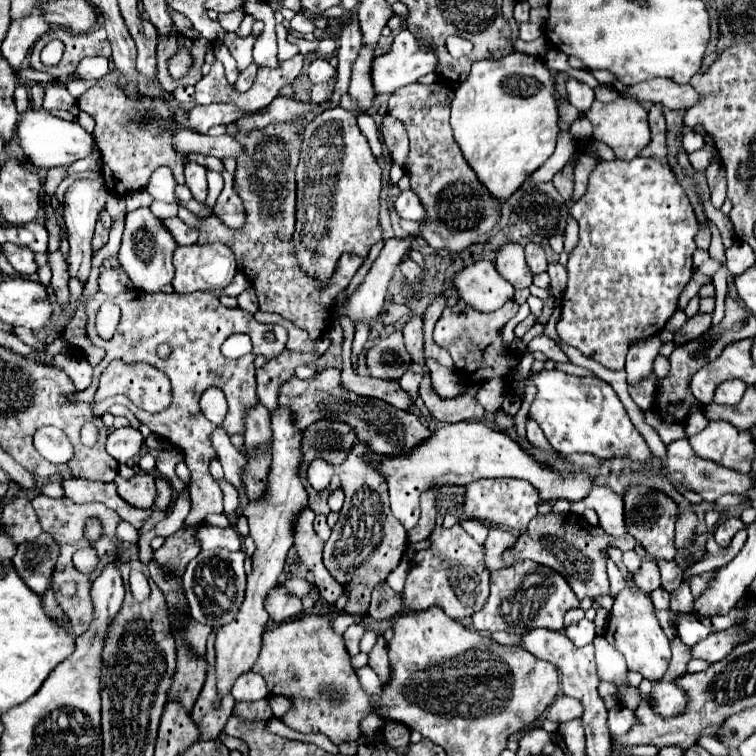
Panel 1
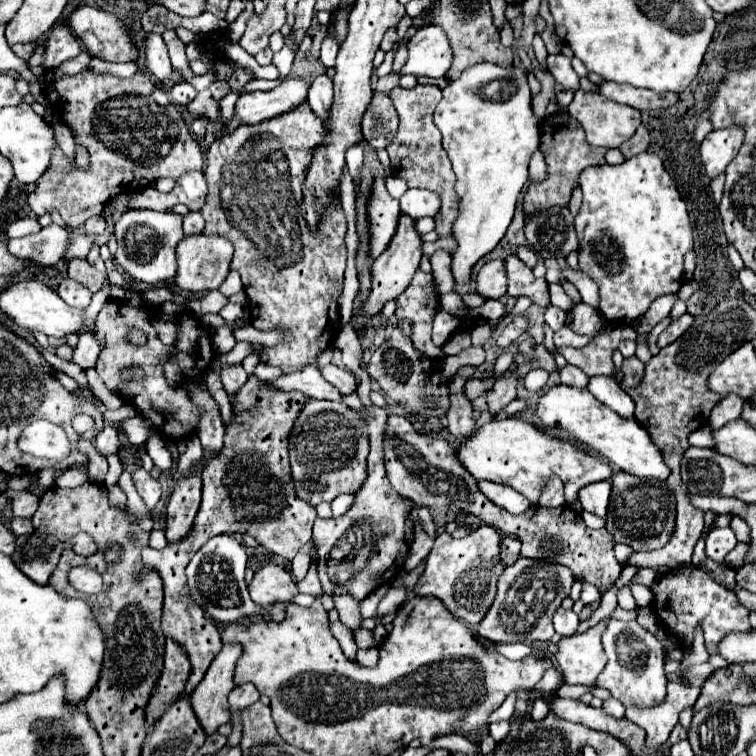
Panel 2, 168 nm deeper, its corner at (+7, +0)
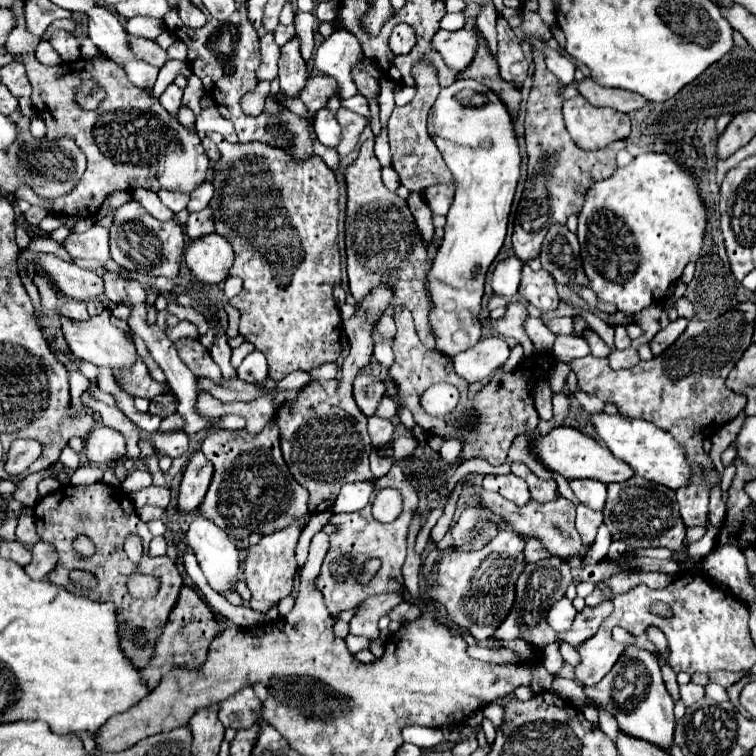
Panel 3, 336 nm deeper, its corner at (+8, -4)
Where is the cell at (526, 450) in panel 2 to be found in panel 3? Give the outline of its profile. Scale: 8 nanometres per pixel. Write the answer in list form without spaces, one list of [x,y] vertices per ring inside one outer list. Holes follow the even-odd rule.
[[[572,426],[554,428],[550,434],[536,440],[534,454],[542,460],[544,466],[548,466],[552,472],[564,476],[566,480],[592,478],[592,480],[600,480],[604,484],[610,484],[610,482],[624,482],[624,480],[634,476],[632,468],[628,464],[620,462],[620,458],[616,458],[614,454],[610,454],[610,450],[604,444],[596,442],[594,438],[582,434],[580,430],[576,430]]]

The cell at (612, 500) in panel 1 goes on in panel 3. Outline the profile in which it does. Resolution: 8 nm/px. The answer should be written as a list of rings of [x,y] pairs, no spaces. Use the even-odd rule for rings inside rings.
[[[576,480],[570,482],[572,492],[576,494],[576,498],[592,508],[592,510],[602,510],[604,502],[606,502],[606,484],[602,482],[592,482],[592,480]]]

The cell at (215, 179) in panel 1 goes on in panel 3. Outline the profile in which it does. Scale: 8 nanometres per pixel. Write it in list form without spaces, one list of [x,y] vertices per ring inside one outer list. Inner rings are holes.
[[[128,200],[114,210],[114,220],[110,226],[110,254],[116,264],[128,270],[136,270],[140,274],[150,276],[176,278],[184,254],[184,232],[176,220],[160,222],[150,216],[140,202]]]

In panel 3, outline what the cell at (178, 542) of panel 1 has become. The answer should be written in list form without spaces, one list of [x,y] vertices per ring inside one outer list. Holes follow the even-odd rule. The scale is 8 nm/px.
[[[196,452],[180,484],[180,510],[196,510],[204,500],[208,482],[212,482],[212,462],[208,462],[202,452]]]

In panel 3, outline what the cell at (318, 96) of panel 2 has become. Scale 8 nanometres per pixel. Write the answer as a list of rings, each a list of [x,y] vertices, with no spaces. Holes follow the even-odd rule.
[[[322,108],[316,112],[314,128],[320,144],[328,148],[336,148],[340,144],[340,124],[336,122],[336,116],[328,108]]]

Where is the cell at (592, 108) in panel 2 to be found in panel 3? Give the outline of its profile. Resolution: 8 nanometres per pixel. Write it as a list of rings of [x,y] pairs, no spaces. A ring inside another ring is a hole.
[[[582,96],[564,102],[564,120],[572,140],[584,150],[598,150],[630,134],[628,114],[612,108],[596,108]]]

